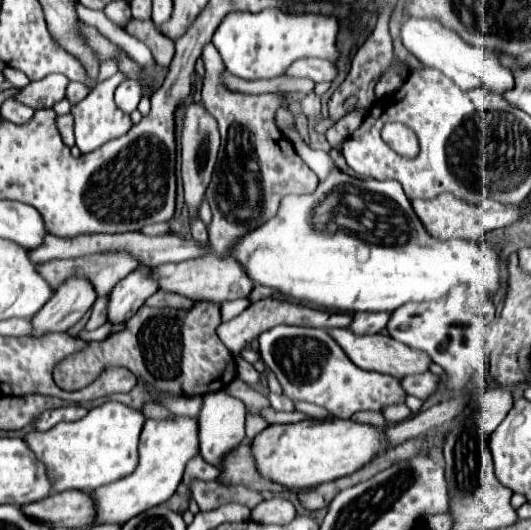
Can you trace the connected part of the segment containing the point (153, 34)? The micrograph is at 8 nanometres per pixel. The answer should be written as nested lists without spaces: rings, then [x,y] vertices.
[[[131,19],[125,27],[125,31],[137,39],[141,39],[153,53],[153,59],[157,65],[161,67],[169,67],[171,57],[173,57],[173,41],[163,35],[155,23],[151,19],[147,21],[139,21],[139,19]]]

